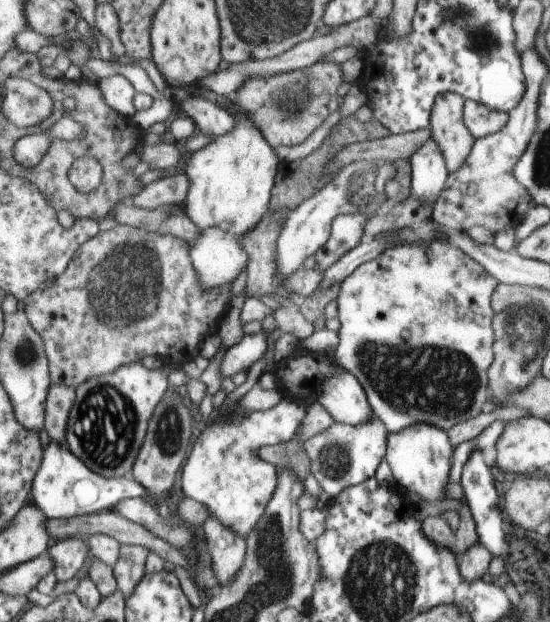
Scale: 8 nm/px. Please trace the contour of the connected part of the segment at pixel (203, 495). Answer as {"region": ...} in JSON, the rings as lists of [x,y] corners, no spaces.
{"region":[[[290,398],[260,411],[243,412],[238,403],[236,405],[235,410],[214,414],[213,419],[201,427],[180,483],[186,496],[208,508],[209,517],[217,517],[247,541],[249,531],[264,513],[278,481],[277,467],[262,460],[257,452],[269,443],[294,438],[308,405]]]}

